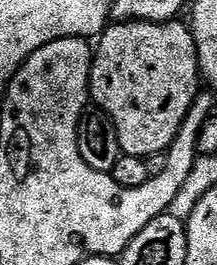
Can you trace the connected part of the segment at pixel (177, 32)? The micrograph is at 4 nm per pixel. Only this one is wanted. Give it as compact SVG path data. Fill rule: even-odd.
M178 19L172 21L120 21L107 24L97 38L96 48L93 50L94 61L90 65L90 96L93 104L97 108L104 110L112 119L112 123L116 127L116 139L120 143L125 156L154 159L157 153L165 154L169 150L171 143L176 139L176 135L181 131L182 124L192 107L194 98L200 92L200 86L198 86L198 81L200 85L200 70L198 68L196 43L194 42L194 36L190 34L189 24L182 22L181 25L180 22L181 20Z

